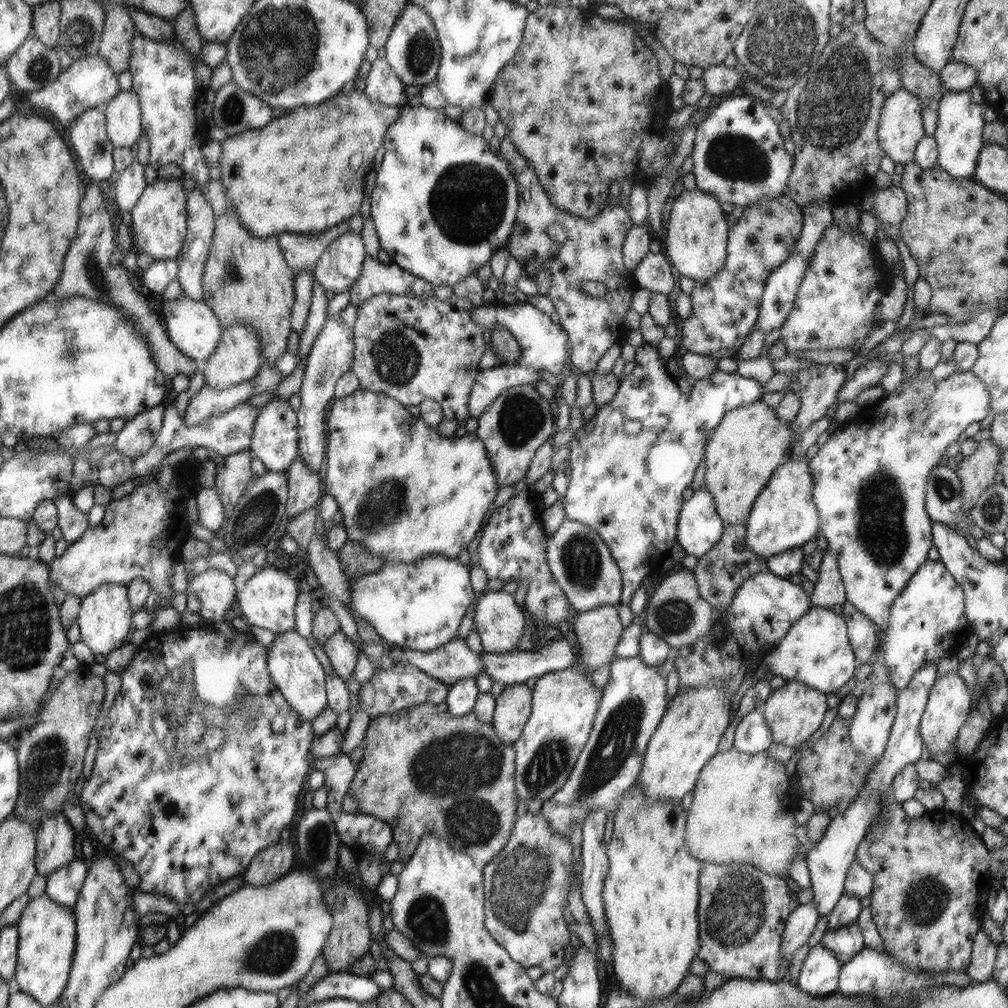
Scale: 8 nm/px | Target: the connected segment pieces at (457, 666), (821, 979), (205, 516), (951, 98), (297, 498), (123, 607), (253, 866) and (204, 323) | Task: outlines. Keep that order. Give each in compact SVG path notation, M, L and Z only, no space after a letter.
M456 637L438 649L422 652L420 650L390 649L388 656L395 664L413 664L428 676L448 685L463 678L476 677L483 672L481 653L470 651L466 641Z
M818 943L806 955L798 976L798 987L808 995L827 997L840 990L842 964L833 951Z
M202 488L198 491L196 514L199 524L215 534L224 526L225 510L214 488Z
M947 91L938 103L938 124L933 136L937 142L937 164L954 178L973 180L980 149L985 145L982 106L975 104L968 91Z
M297 454L297 461L290 466L288 476L288 502L285 506L286 518L292 520L296 515L306 513L309 508L318 506L324 496L322 472L314 472Z
M104 584L82 599L78 616L81 642L84 642L94 654L109 655L120 648L126 636L132 630L132 609L128 601L127 586L123 584Z
M290 839L261 850L242 875L244 883L266 886L286 876L296 866L295 850L295 842Z
M180 295L176 300L164 300L162 304L162 316L166 322L166 330L169 331L170 342L177 346L182 354L194 359L199 367L212 357L218 341L221 340L223 329L220 325L220 318L208 303L203 300L194 300L188 295Z

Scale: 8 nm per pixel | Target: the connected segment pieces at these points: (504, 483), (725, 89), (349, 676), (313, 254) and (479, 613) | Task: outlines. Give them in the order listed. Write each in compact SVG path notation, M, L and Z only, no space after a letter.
M528 385L503 392L477 420L478 429L475 433L485 443L486 455L498 476L499 489L517 484L522 477L526 477L536 451L554 432L550 404L534 387Z
M724 64L704 68L701 79L705 82L707 93L721 98L741 86L743 74L739 67L726 67Z
M342 630L335 632L328 640L325 640L322 648L328 655L333 671L342 680L353 680L358 650Z
M342 221L340 225L333 226L324 233L315 235L278 233L277 239L282 248L282 255L286 258L285 261L293 267L294 274L298 274L301 270L313 272L315 262L326 252L330 243L350 230L348 221Z
M486 590L485 594L478 598L478 606L476 606L474 610L473 629L476 630L480 636L484 653L507 653L517 649L518 641L520 641L522 633L524 633L526 623L527 618L524 618L522 608L514 602L514 596L512 596L512 594L504 591L492 592Z

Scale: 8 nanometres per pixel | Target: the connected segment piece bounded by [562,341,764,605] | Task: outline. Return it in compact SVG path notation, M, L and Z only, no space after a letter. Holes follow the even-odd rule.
M644 341L637 349L634 363L620 378L616 396L597 409L594 417L585 421L570 442L570 485L562 500L566 518L578 521L596 531L609 547L624 578L621 604L628 605L634 590L650 574L652 564L663 561L677 539L677 520L684 500L684 490L692 484L696 466L704 458L704 446L709 434L721 424L731 410L760 400L764 386L737 372L726 373L719 368L708 378L692 381L692 391L684 396L678 384L668 374L666 366L658 362L656 345ZM626 422L642 424L640 432L628 434Z

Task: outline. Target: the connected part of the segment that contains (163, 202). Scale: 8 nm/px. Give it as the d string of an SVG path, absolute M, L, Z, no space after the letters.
M159 177L153 183L149 184L137 202L137 206L130 211L132 224L129 225L129 230L135 251L149 254L155 260L176 259L176 256L180 256L182 242L185 241L184 236L187 236L186 207L186 190L182 186L182 179L165 179Z

